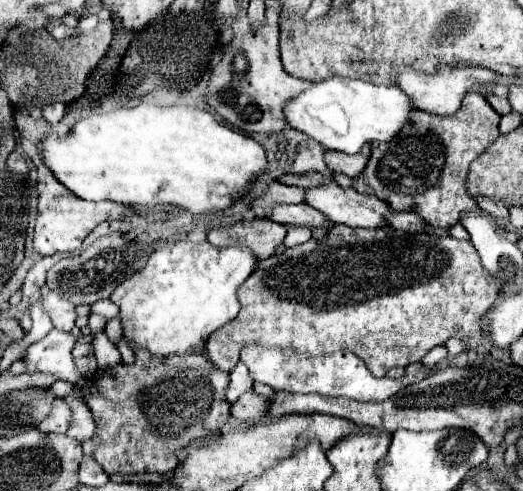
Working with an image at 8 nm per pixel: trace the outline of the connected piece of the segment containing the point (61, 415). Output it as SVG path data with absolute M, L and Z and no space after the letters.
M55 399L49 417L45 421L37 423L35 427L43 433L67 433L71 419L73 419L73 415L71 415L71 407L67 405L67 401Z

